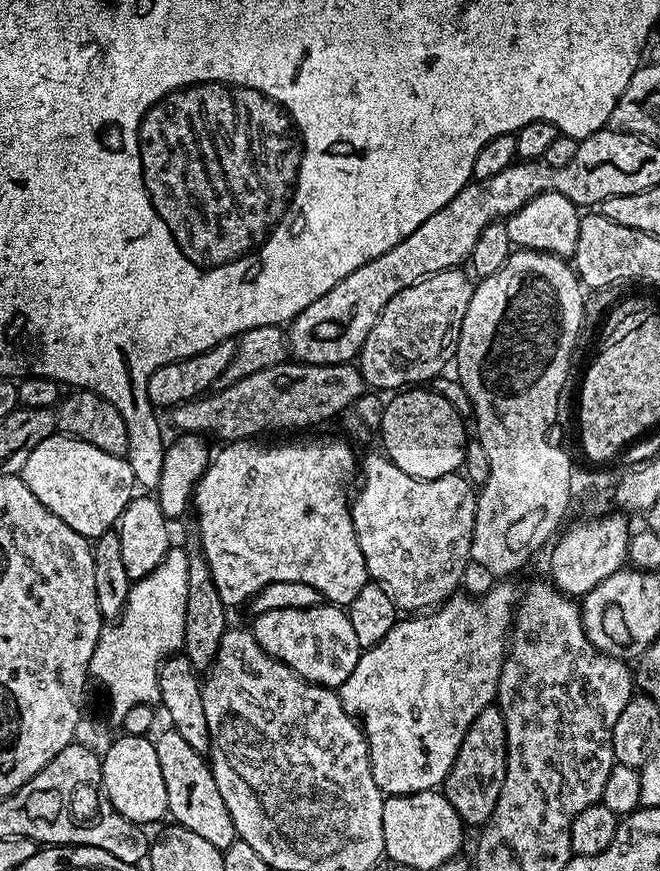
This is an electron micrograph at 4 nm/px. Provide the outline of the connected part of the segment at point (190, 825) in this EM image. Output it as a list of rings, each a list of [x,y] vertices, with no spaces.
[[[165,730],[154,740],[158,750],[158,766],[162,770],[162,782],[166,782],[167,815],[173,816],[175,823],[181,828],[190,830],[190,834],[198,834],[210,846],[226,849],[237,840],[234,818],[230,818],[230,810],[226,810],[226,802],[222,802],[222,794],[218,794],[218,782],[214,782],[211,763],[205,753],[194,750],[194,746],[182,738],[182,734]]]

